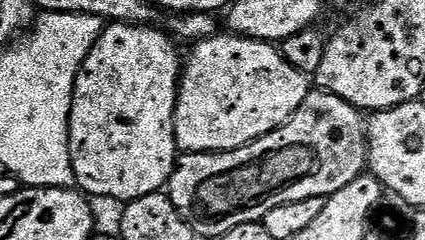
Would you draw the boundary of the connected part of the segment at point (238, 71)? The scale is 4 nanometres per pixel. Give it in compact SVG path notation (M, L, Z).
M219 34L193 45L180 77L178 105L174 111L174 140L183 153L231 152L248 146L282 128L302 109L312 91L311 77L282 56L281 47L248 36Z

